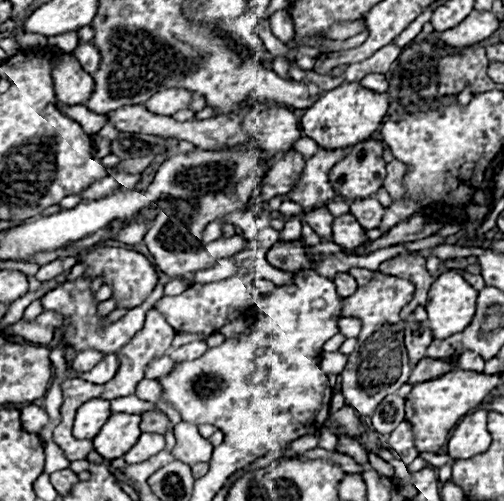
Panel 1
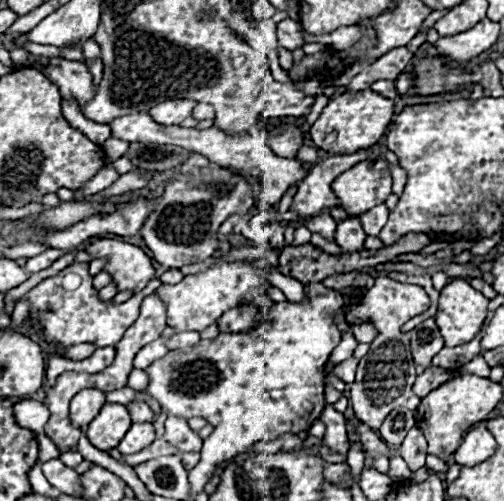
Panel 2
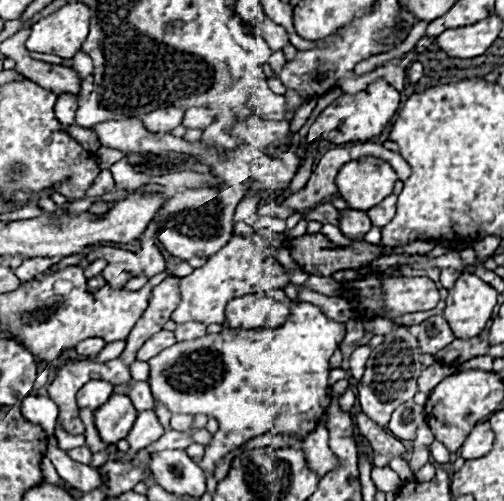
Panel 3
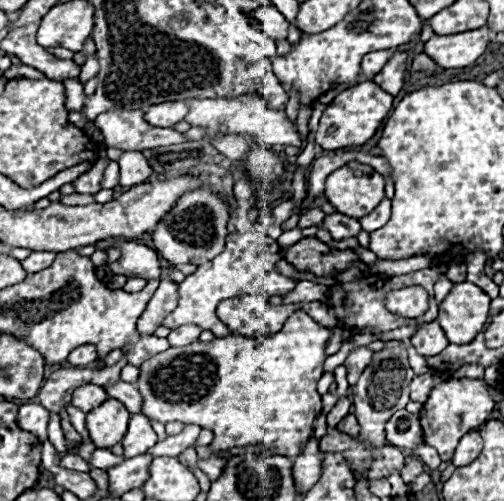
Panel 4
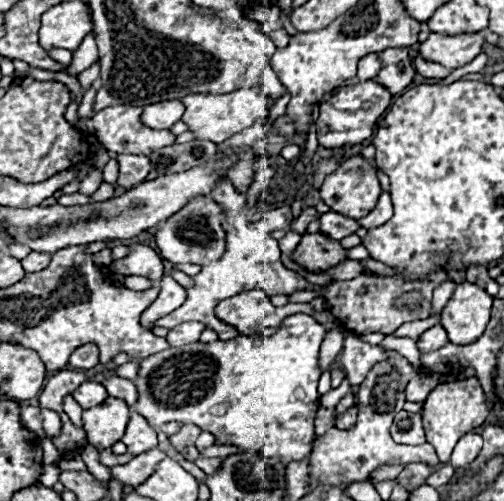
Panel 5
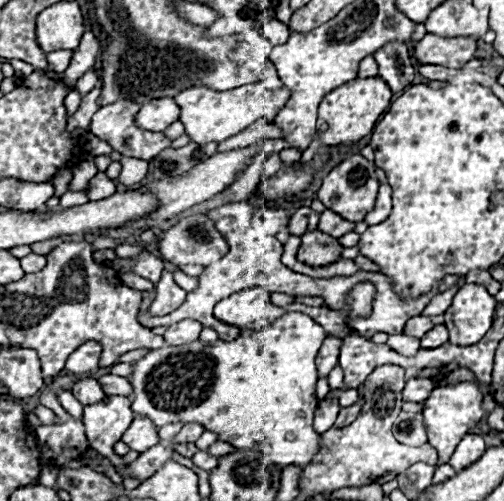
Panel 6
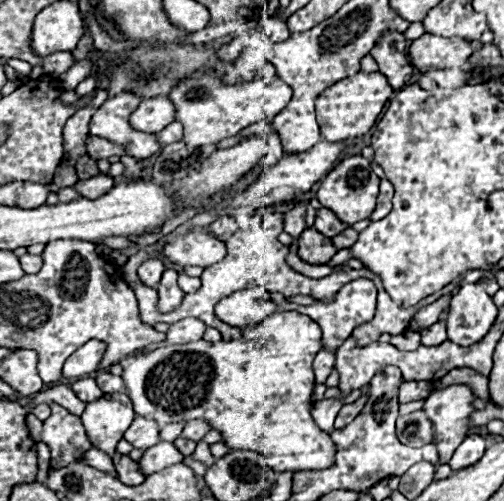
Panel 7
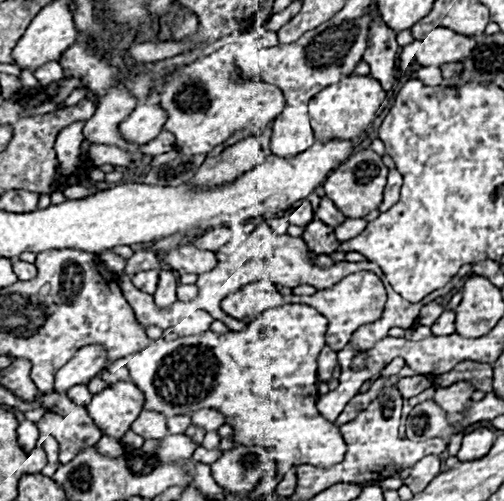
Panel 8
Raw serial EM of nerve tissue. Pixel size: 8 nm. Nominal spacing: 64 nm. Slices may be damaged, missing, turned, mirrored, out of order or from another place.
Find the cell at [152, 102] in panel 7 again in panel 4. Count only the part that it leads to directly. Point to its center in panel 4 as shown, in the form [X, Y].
[163, 116]

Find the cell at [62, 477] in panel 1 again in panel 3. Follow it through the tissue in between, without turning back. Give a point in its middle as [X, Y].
[85, 478]

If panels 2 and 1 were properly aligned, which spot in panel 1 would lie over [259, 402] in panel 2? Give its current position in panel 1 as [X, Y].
[267, 410]

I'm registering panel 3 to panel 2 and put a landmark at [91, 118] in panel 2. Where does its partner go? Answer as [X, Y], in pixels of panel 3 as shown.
[84, 125]

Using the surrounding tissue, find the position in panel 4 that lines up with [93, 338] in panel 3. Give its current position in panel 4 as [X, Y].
[86, 345]

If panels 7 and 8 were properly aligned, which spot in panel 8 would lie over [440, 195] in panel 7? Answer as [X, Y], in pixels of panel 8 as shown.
[447, 188]

